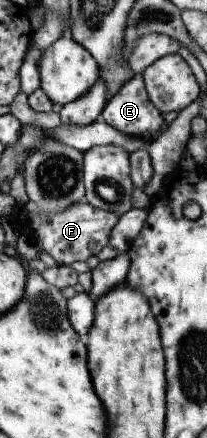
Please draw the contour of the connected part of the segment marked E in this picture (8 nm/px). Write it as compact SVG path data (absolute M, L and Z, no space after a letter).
M136 74L116 91L110 101L105 102L98 118L126 137L149 140L161 132L163 122L161 114L148 100L143 75Z

